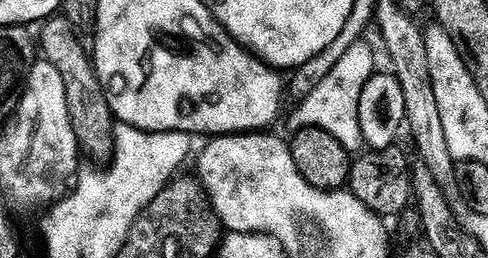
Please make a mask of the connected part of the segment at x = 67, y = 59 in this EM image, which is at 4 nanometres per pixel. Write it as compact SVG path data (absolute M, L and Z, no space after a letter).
M52 18L43 28L44 33L38 36L38 44L42 49L43 59L52 64L54 70L62 74L62 82L66 82L66 110L70 110L70 126L74 126L80 151L96 164L111 165L112 157L116 154L117 121L112 115L112 107L106 98L104 87L100 85L93 57L76 37L77 29L67 20Z

